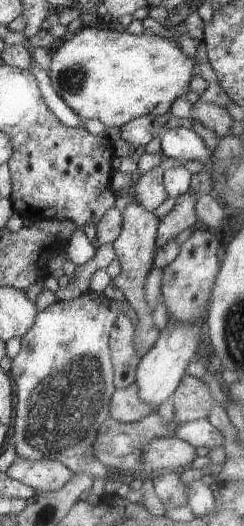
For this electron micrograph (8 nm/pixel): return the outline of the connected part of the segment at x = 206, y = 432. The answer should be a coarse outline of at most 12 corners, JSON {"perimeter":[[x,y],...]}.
{"perimeter":[[207,418],[180,423],[174,437],[195,448],[224,446]]}

